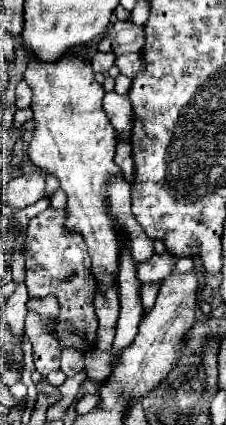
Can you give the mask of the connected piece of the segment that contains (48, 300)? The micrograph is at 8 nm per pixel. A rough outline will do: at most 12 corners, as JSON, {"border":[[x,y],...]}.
{"border":[[54,296],[28,300],[28,310],[56,318],[60,308]]}

